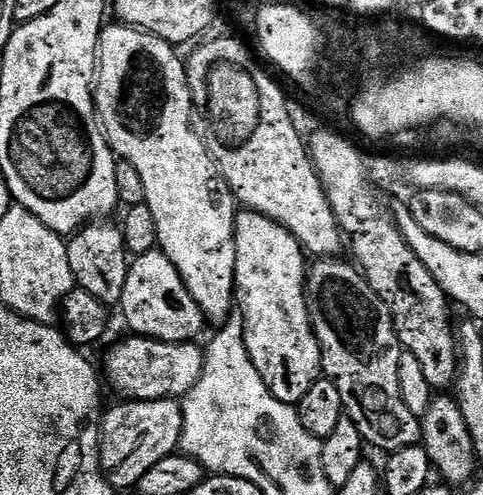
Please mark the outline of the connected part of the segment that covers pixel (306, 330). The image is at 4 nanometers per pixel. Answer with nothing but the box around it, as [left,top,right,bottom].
[235,209,322,407]

